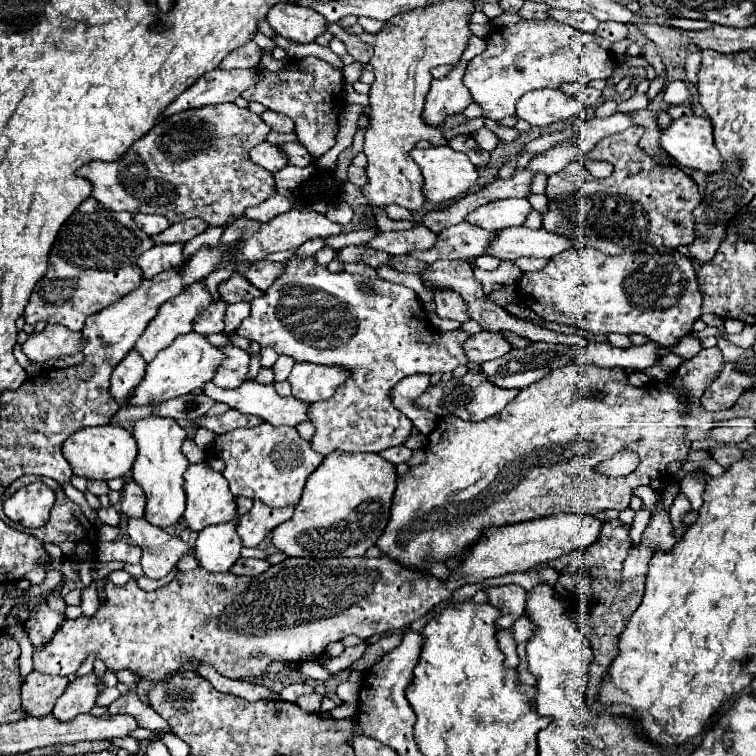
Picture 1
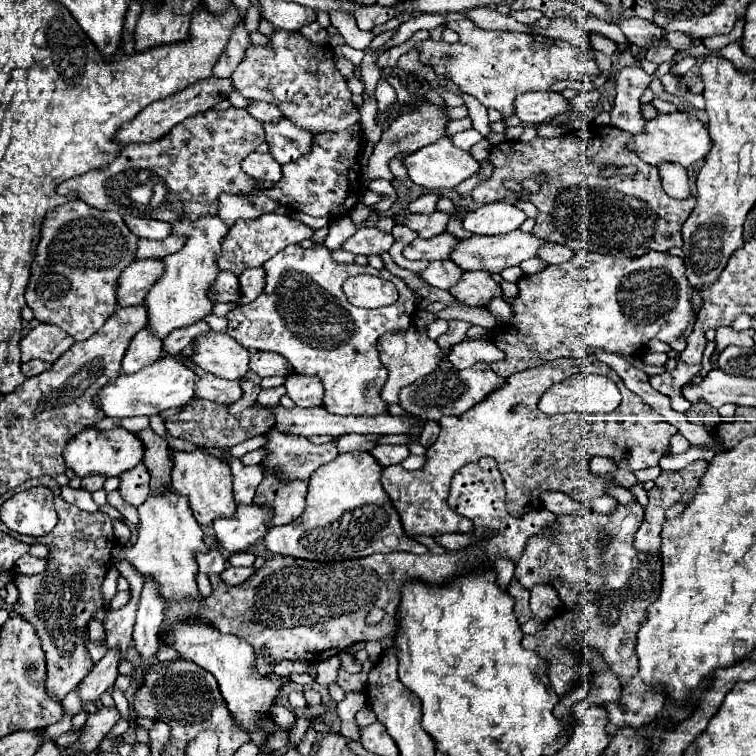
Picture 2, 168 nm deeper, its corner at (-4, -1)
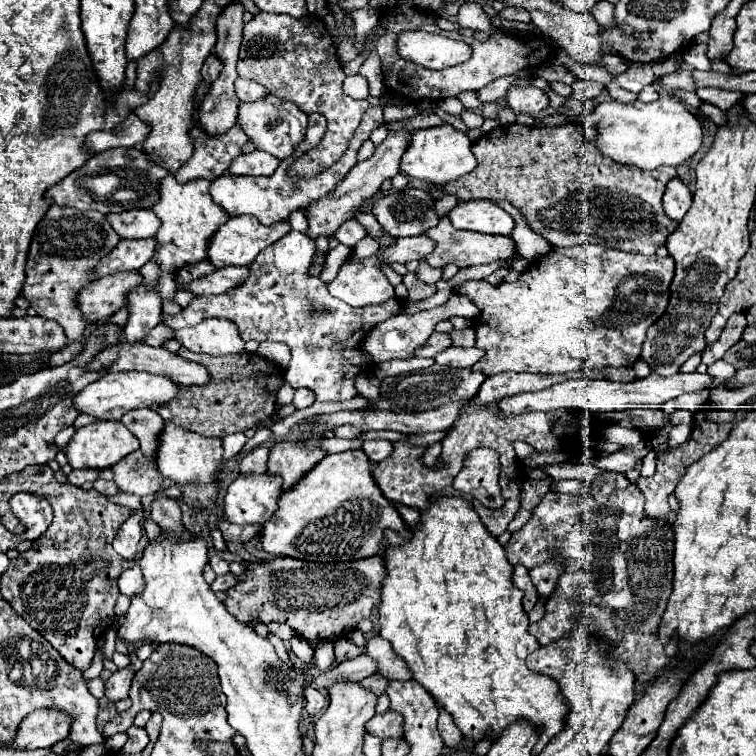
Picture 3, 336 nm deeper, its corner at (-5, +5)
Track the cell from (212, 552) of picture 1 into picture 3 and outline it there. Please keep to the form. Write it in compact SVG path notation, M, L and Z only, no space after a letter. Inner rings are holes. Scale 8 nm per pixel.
M239 474L227 488L223 518L231 524L265 524L277 510L281 478L269 474Z

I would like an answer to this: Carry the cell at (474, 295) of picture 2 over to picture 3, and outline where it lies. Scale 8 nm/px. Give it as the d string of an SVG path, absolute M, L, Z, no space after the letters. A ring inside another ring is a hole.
M581 244L573 248L553 248L549 254L537 258L513 284L501 282L491 286L485 280L467 280L455 288L455 294L473 298L477 308L481 308L481 318L475 322L475 346L485 350L485 356L473 364L473 370L491 376L505 370L563 374L603 366L633 366L641 354L649 326L653 326L669 306L673 272L675 262L667 256L641 256L599 244Z

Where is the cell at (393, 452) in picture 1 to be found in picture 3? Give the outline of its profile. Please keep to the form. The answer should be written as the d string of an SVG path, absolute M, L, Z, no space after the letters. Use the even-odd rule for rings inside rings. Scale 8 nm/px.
M367 440L367 442L363 442L363 450L367 452L371 462L381 462L381 460L391 456L393 442L389 442L389 440Z

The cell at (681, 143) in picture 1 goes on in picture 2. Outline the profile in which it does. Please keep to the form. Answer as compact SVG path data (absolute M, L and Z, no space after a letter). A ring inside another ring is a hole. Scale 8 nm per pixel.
M672 112L672 114L658 114L656 118L648 120L644 126L644 132L632 136L626 142L626 148L638 154L638 158L650 166L674 162L674 164L688 168L694 162L706 158L706 154L710 152L710 136L704 124L696 120L692 112Z

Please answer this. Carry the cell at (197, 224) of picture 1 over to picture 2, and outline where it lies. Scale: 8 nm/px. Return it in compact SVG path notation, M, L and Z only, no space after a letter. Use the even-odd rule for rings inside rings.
M168 236L164 240L146 240L146 238L140 238L134 260L164 258L164 256L168 256L172 252L178 252L182 246L184 246L184 238L182 236Z

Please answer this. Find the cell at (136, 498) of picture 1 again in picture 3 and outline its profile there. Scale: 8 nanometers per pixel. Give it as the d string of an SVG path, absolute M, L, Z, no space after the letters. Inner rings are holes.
M135 450L133 454L125 456L121 462L113 466L115 484L135 496L147 496L163 490L165 478L151 468L147 458L141 454L141 450Z

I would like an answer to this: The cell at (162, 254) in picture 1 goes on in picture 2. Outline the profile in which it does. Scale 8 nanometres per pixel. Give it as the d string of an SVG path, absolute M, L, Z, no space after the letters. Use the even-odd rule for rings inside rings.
M136 260L118 278L116 284L116 308L142 304L148 288L160 278L164 266L160 260Z

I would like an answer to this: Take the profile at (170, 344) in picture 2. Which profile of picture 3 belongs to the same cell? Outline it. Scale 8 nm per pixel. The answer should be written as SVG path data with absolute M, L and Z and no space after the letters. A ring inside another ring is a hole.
M159 324L159 326L155 326L155 328L149 332L149 336L145 338L145 342L147 342L149 346L163 346L167 340L173 338L173 334L175 334L173 328L167 328L167 326Z

